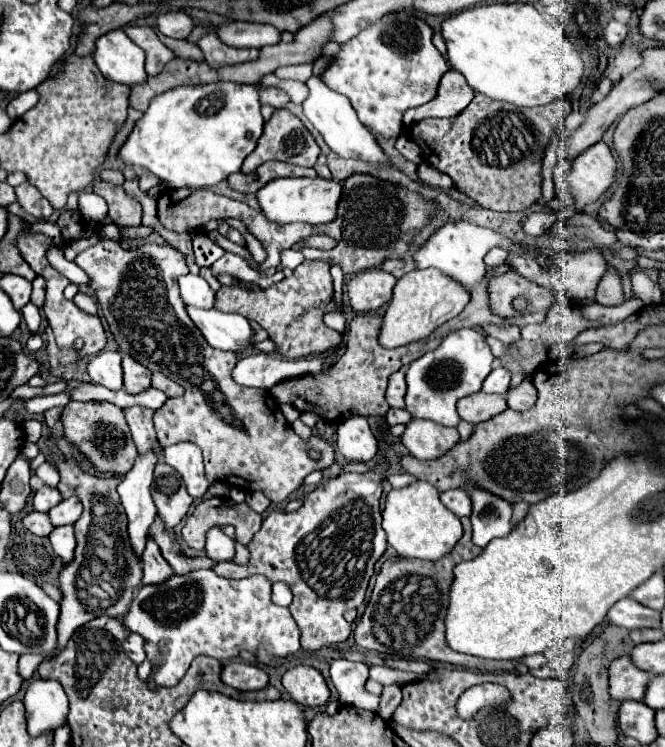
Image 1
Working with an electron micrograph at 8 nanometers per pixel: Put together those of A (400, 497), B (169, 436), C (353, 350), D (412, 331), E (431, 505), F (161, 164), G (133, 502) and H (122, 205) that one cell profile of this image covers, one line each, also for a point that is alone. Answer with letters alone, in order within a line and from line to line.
A E
B
C
D
F
G
H

